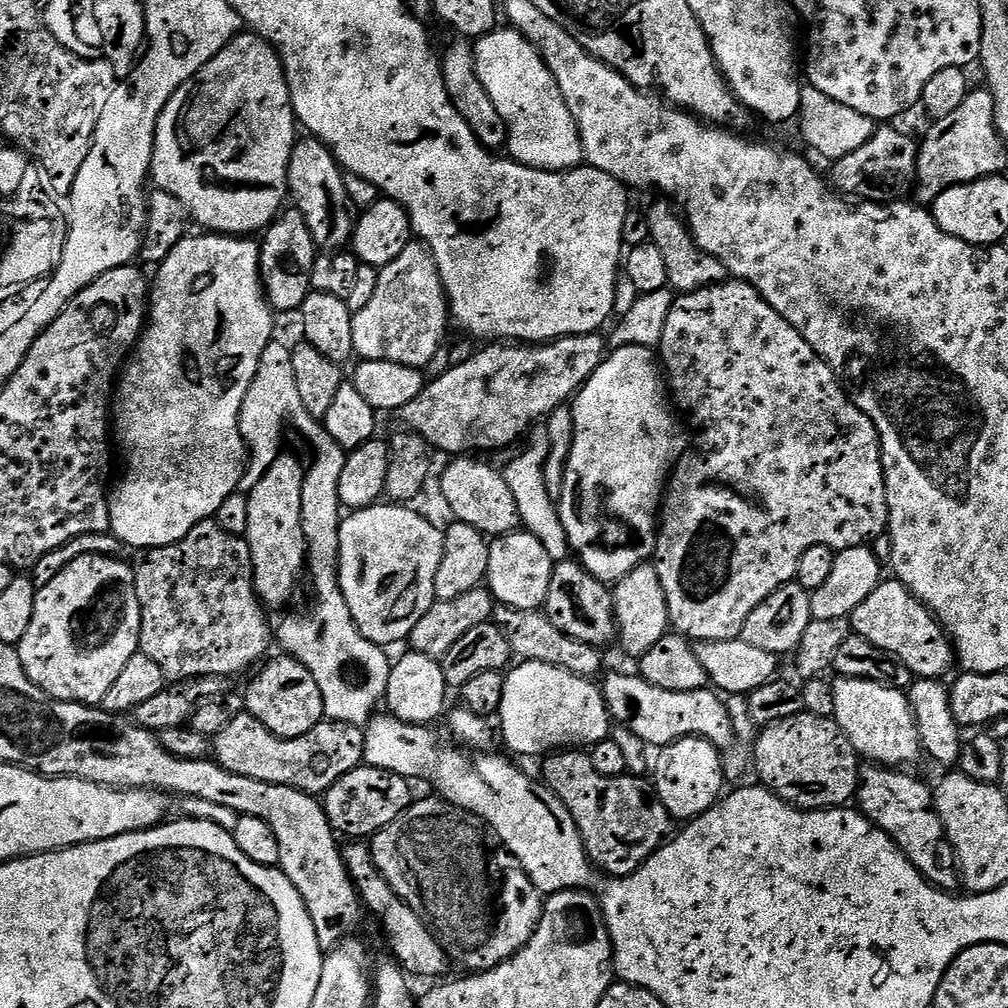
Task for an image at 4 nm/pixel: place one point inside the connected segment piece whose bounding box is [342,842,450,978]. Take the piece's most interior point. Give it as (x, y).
(418, 952)

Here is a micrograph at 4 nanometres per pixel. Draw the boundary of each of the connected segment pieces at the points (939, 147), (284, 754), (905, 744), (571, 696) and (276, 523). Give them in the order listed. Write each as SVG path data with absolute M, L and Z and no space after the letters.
M973 87L966 98L962 98L962 106L949 114L947 118L931 121L928 133L924 141L919 141L916 150L916 174L914 177L914 192L916 188L915 203L921 206L931 206L946 190L950 190L959 184L969 184L975 180L981 180L987 176L995 176L1001 171L1004 164L1004 148L1000 135L996 132L996 119L994 118L994 98L988 92L987 87Z
M245 710L214 738L214 760L230 770L230 774L242 774L258 782L297 788L309 794L323 794L338 778L364 764L364 728L359 724L325 719L305 736L287 740L275 736Z
M849 676L839 677L832 689L834 719L846 738L850 738L850 746L854 746L857 756L876 766L908 766L911 760L921 759L922 747L916 719L910 710L908 697L901 689Z
M525 660L517 663L505 675L502 706L498 713L498 721L500 720L498 732L499 735L500 732L504 735L504 744L509 748L507 751L509 753L517 752L520 756L537 756L540 758L557 750L580 750L585 746L591 746L609 739L610 717L604 701L604 694L597 685L595 688L592 684L594 683L591 679L576 676L566 669L547 665L546 662Z
M280 456L264 472L264 477L247 493L249 526L246 539L250 546L256 592L269 609L280 608L292 596L300 572L306 568L304 539L304 497L306 468L296 456Z

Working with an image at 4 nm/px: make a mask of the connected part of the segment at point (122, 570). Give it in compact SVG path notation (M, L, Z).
M83 556L74 558L66 570L52 581L46 582L36 593L34 618L21 638L18 651L20 661L34 686L55 700L68 700L72 704L99 705L110 690L110 685L122 674L126 662L140 651L142 614L136 589L136 570L124 558L114 556Z

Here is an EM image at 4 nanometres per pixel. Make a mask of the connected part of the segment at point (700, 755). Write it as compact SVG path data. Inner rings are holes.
M700 737L676 740L661 749L657 756L652 768L652 784L673 819L689 820L700 816L721 799L722 788L726 786L723 757L721 751L708 740Z

